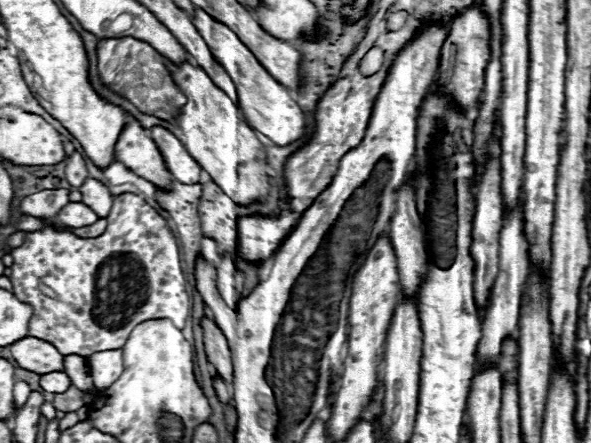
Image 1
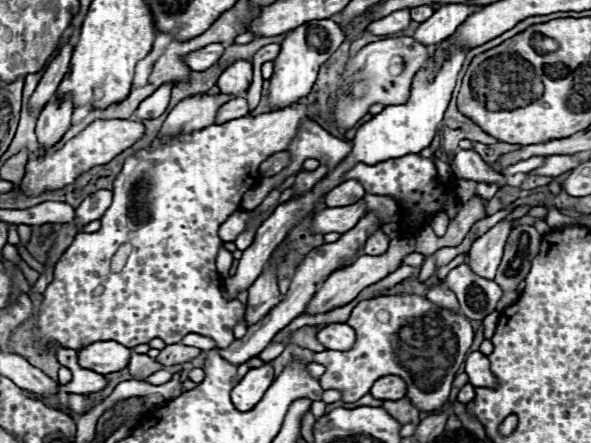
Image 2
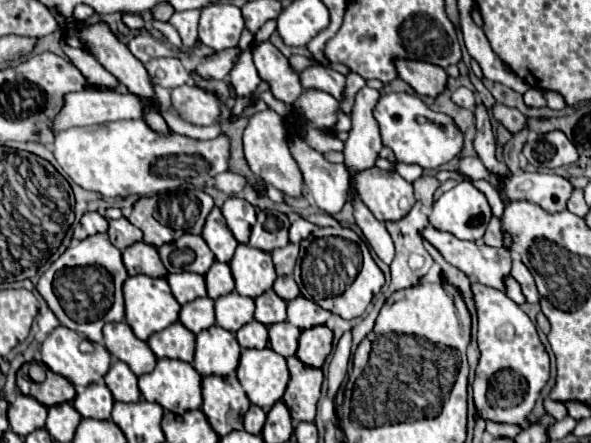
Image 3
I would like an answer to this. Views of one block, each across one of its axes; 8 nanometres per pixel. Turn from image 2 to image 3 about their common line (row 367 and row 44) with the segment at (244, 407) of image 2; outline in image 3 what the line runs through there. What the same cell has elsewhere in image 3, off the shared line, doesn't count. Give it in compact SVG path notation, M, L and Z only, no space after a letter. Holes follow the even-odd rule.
M264 42L258 48L254 48L252 54L260 78L270 84L270 92L278 100L292 104L304 90L300 84L300 72L296 72L290 66L288 58L270 42Z

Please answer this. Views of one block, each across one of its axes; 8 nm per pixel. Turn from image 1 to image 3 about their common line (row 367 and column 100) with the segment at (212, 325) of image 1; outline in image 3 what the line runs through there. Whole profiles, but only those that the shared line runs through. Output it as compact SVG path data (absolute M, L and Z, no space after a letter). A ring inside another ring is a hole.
M86 212L80 220L80 224L74 228L74 238L82 240L92 234L106 232L106 230L108 230L108 220L100 212Z

